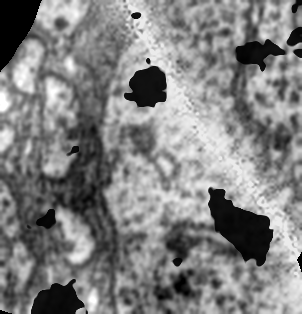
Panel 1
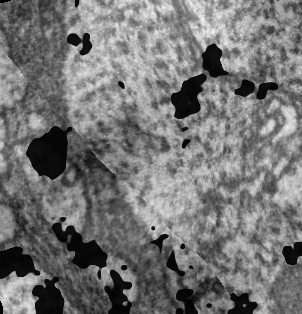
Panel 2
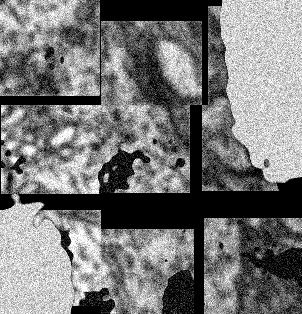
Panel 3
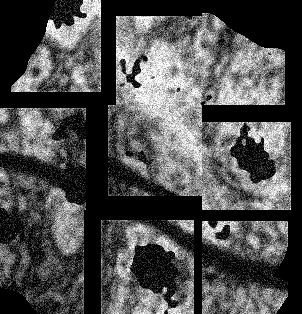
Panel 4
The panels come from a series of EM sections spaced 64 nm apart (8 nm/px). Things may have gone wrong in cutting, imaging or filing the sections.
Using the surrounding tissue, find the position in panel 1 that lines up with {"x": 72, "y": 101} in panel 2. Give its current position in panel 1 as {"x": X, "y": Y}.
{"x": 116, "y": 95}

